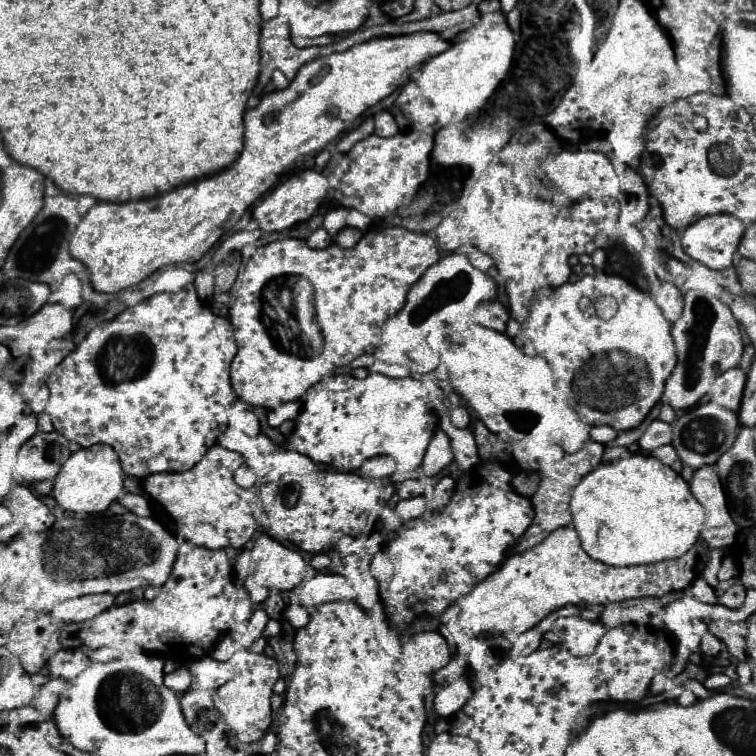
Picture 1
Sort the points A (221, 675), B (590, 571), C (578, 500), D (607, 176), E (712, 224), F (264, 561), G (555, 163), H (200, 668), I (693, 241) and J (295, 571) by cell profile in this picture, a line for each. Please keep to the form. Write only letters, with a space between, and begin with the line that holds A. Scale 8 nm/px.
A H
B
C
D G
E I
F J

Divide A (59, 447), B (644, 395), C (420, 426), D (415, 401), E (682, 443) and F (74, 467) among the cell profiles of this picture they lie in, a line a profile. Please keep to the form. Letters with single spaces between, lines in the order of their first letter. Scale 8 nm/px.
A
B
C D
E
F

